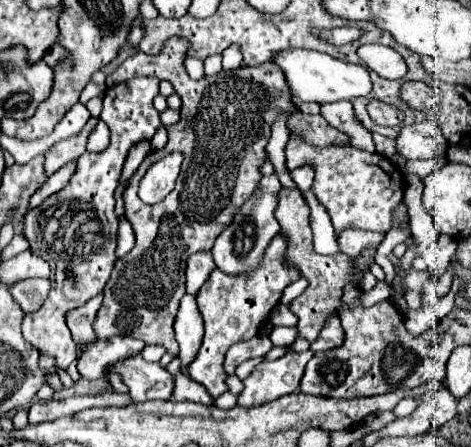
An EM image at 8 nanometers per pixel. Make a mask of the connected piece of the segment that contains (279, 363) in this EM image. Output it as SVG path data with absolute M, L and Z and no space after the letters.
M311 350L299 354L289 352L279 360L257 364L255 370L243 380L243 390L237 396L237 404L245 408L255 408L295 392L299 388L305 364L311 356Z

